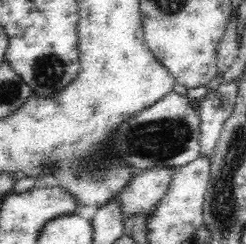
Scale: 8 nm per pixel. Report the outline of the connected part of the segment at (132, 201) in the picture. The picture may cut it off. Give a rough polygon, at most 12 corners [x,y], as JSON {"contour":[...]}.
{"contour":[[172,166],[137,168],[119,193],[121,215],[152,212]]}

